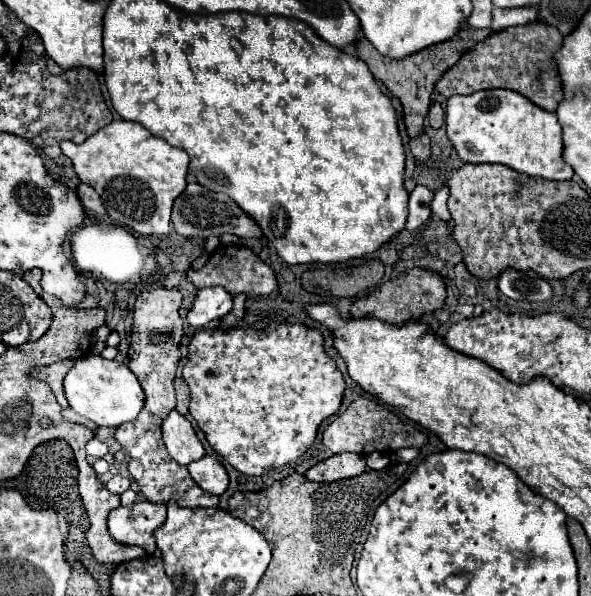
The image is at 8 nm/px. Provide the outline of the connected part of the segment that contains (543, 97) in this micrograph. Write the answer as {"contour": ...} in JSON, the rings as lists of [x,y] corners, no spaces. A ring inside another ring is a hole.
{"contour":[[[541,20],[505,28],[501,32],[493,32],[487,36],[487,40],[481,40],[475,48],[465,52],[455,66],[451,66],[435,84],[435,90],[449,98],[453,94],[473,94],[479,90],[491,90],[491,88],[507,88],[513,92],[519,92],[527,96],[537,106],[555,112],[561,94],[555,80],[555,62],[553,54],[561,46],[563,36],[557,32],[555,26],[545,24]],[[541,82],[541,90],[535,90],[533,84]]]}

